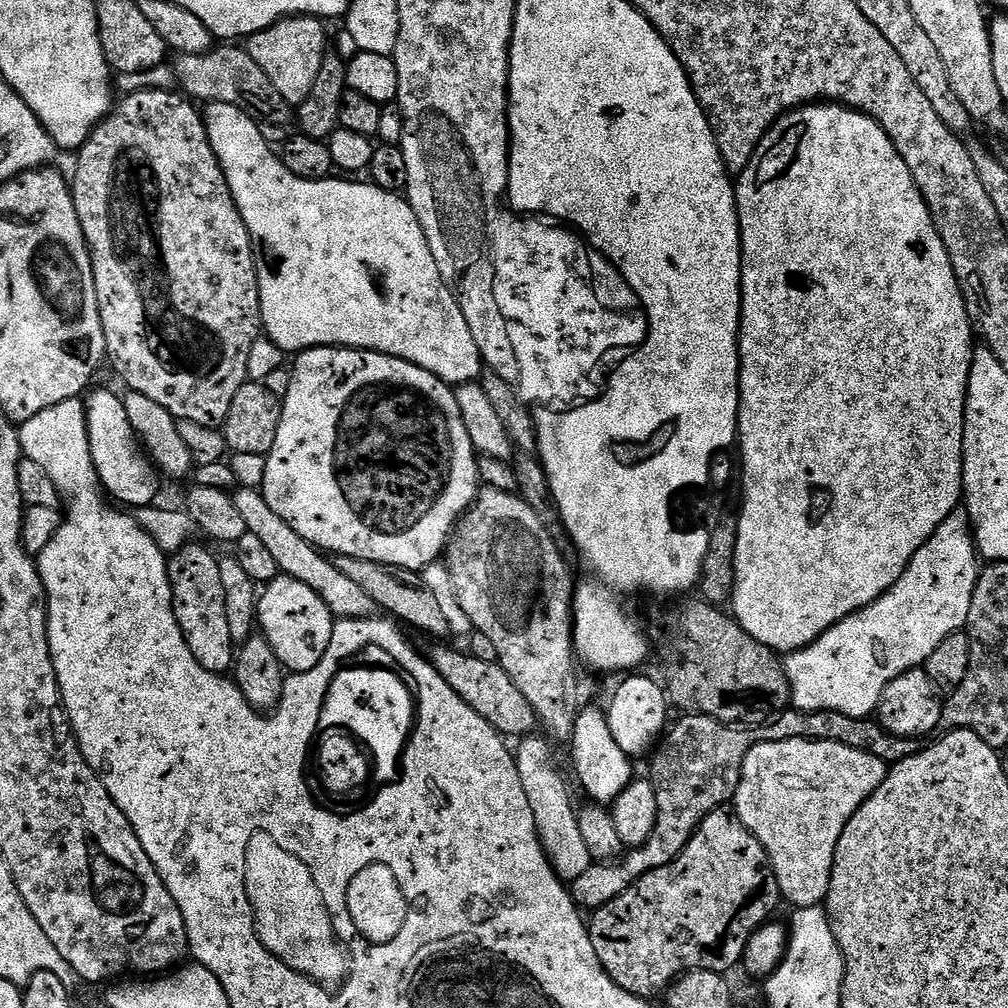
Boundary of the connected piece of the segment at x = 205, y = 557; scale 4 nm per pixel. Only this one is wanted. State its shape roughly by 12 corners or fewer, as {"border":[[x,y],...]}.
{"border":[[200,542],[171,553],[178,626],[206,670],[237,645],[220,560]]}

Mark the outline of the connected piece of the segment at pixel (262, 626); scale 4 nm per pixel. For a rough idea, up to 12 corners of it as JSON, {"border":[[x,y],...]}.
{"border":[[283,574],[260,592],[259,631],[289,673],[314,670],[334,617]]}

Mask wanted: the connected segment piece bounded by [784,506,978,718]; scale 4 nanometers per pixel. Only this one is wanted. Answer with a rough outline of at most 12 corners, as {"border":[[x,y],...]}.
{"border":[[972,520],[784,660],[801,712],[871,717],[967,625]]}

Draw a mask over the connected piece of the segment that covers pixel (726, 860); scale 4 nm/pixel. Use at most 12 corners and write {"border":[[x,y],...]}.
{"border":[[735,807],[587,927],[608,977],[656,998],[721,974],[782,904]]}

